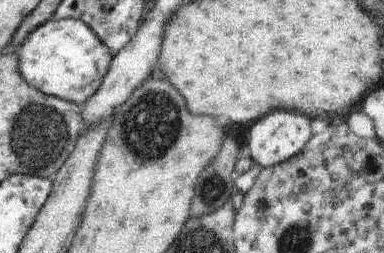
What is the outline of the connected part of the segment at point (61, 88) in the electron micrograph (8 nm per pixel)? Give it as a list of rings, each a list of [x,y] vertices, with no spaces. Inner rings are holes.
[[[50,19],[33,29],[16,49],[19,70],[32,87],[49,96],[84,105],[103,82],[112,58],[102,40],[82,20]]]

